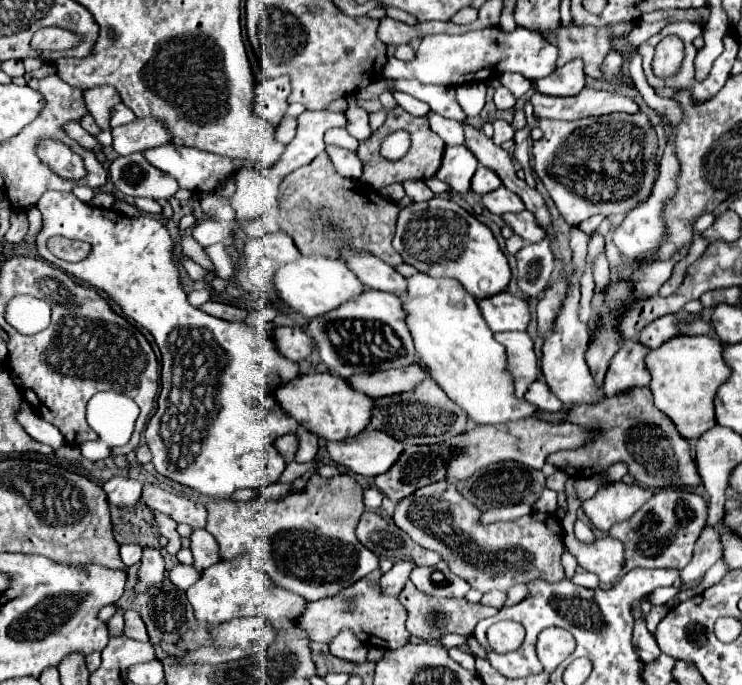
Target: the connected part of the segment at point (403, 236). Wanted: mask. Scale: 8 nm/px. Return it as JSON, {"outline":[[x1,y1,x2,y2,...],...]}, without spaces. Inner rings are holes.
{"outline":[[438,196,438,212,432,212,428,202,414,202,402,208,392,246,402,260,418,272,430,276,450,276,478,300,506,290,510,280,508,260,490,228,448,198]]}

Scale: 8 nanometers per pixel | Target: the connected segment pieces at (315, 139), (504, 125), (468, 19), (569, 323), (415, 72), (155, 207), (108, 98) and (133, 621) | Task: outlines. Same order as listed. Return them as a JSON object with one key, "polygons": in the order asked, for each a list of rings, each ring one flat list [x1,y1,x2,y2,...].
{"polygons":[[[302,112,298,116,298,132,294,140,286,146,278,164,274,164,274,178,284,178,292,170,310,164,324,150,324,132,334,126,346,126,344,112]],[[496,120,496,122,494,122,494,136,492,136,494,144,500,146,502,142,512,140,512,136,514,136,514,128,512,128,506,120]],[[462,8,460,12,456,12,452,16,452,22,454,24,472,24,476,18,478,18,478,10,474,10,474,8]],[[572,228,570,234,570,248,572,248,572,260,576,264,576,274,572,278,572,286,568,290,568,298,556,318,556,326,554,326,554,334,544,342,542,348,542,360,540,360,540,368,544,374,544,380,550,388,550,392,554,392,554,396,558,396,558,400,564,406,570,404,584,404,584,402,596,402,602,396,602,390,594,386,592,374,588,370,586,364,586,340,588,332,586,332,586,324,578,320,578,300,580,300,580,276,584,272,584,258,586,258,586,246,588,246,588,236,584,232,580,232,578,228]],[[490,26,478,30,476,34,466,32,460,36,448,36,448,34,426,36,420,42,416,58,412,62,388,58,384,76,394,80,418,80,422,84,462,86,476,80,486,82,498,78,508,70,508,72,518,72,528,80,536,80,556,70,556,58,558,58,558,48,548,44,544,36,538,36,538,32,530,32,528,28,522,26,516,26,512,32,506,32,500,26]],[[142,198,142,200,136,200,134,204,140,212,146,212,146,214,160,214,162,212,162,206,152,198]],[[96,86,84,92,86,108,94,116,100,130,112,130,110,128,110,110,114,104,120,102,118,92,112,86]],[[128,610,128,612,124,612,124,632,126,632,126,636,128,636,128,638,142,640,142,642,148,642,146,626,144,626,142,618,138,616,138,612,134,612,134,610]]]}

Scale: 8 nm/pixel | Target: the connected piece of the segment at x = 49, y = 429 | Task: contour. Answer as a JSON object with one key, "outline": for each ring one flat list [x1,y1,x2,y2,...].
{"outline":[[26,402,22,404,22,408,20,408,20,412,18,412,18,422,22,424,22,428,24,428,34,440,38,440,38,442,42,442,42,444,48,444,48,446,52,446,54,450,66,446,60,430,58,430,56,426,48,424,46,420,42,420,42,416,38,416,38,414,34,412,34,408,30,408,30,404,26,404]]}

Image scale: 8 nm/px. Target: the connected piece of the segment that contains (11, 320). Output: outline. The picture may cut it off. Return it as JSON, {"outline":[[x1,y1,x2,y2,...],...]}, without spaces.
{"outline":[[14,296,6,306,6,322,20,334,38,334,50,324,50,306,32,296]]}

